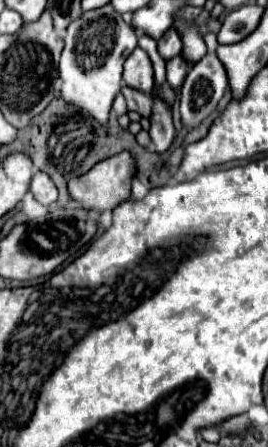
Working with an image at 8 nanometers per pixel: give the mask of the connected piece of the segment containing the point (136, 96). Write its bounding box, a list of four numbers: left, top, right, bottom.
[121,85,151,117]

